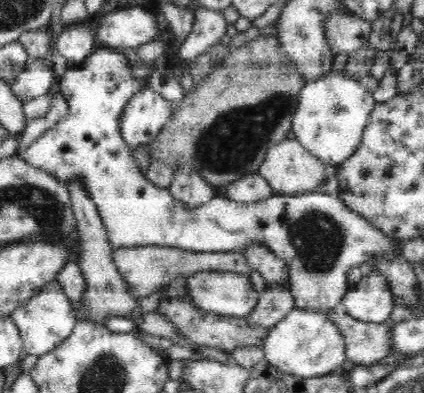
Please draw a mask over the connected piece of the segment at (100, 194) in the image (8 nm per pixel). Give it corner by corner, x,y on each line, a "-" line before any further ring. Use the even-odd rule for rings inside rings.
96,49
95,52
88,56
84,62
79,64
78,70
66,70
64,76
61,76
57,80
57,88
62,93
63,97
68,100
70,104
70,114
68,118
63,118
64,122
56,123
53,127
48,129
40,138
28,146
24,152
20,155
20,158
24,159
33,166
43,168
49,171
52,175
58,178
65,184
81,184
81,188
87,192
89,198
92,198
93,206
96,206
97,214
100,215
101,222
104,223
104,227
108,231
109,243
114,246
114,250
120,247
146,247
146,246
164,246
164,247
180,247
186,251
196,252
243,252
243,250
250,244
256,241
256,243
263,244
271,249
272,252
276,253
282,261
284,261
289,268
289,290
292,296
295,298
296,307
302,308
308,311
331,311
334,307
338,307
342,303
342,299
346,294
348,288
351,287
348,284
347,272
359,264
369,264
373,269
382,258
401,258
402,253
400,252
399,242
396,239
389,237
381,231
378,227
375,227
370,221
366,220
361,214
350,210
339,197
339,195
326,195
320,194
320,192
311,192
311,194
302,195
279,195
274,193
268,198
252,201
249,203
238,203
230,200
230,198
222,198
220,196
213,196
207,203
201,204
196,208
191,208
188,204
183,204
183,201
175,200
175,197
170,194
169,189
163,189
152,184
147,176
142,176
140,168
138,168
138,162
132,158
132,152
130,152
130,146
126,146
122,134
122,116
124,116
124,110
130,104
130,100
134,100
134,96
138,96
140,88
146,84
142,80
132,80
130,76
130,70
128,70
128,58
126,54
122,54
122,50
114,49

